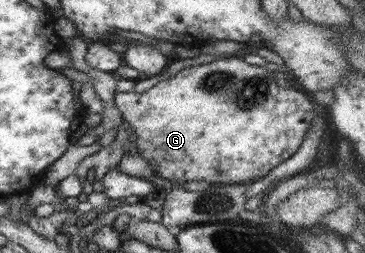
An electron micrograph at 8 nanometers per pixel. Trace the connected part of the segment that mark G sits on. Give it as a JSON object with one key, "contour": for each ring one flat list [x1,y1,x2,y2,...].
{"contour":[[232,55,228,59,217,59,210,63,205,62,201,65,194,65,183,68,174,76,156,83,152,88,142,93,131,92,116,92,114,103,122,112,125,122,131,125,136,133,136,143,138,153,144,157,154,167,157,175,168,179,174,185,183,185,186,181,207,181,211,184,241,184,251,183,257,179,264,178,272,169,277,167,282,161,286,161,292,157,300,147,305,131,308,129,312,118,316,115,314,112,314,99,309,93,302,93,291,86,281,88,274,80,273,72,265,66,256,66,242,60,242,55]]}

